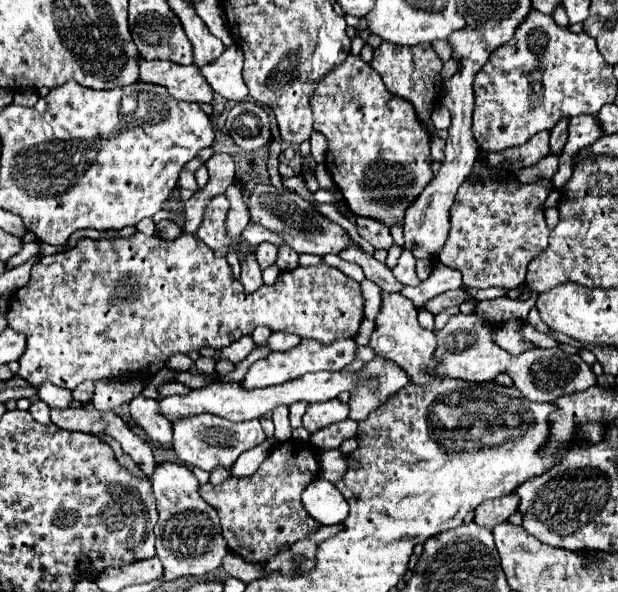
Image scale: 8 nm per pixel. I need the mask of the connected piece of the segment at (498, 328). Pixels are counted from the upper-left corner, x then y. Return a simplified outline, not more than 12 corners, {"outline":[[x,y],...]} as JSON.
{"outline":[[519,321],[495,325],[493,341],[511,355],[531,349]]}

